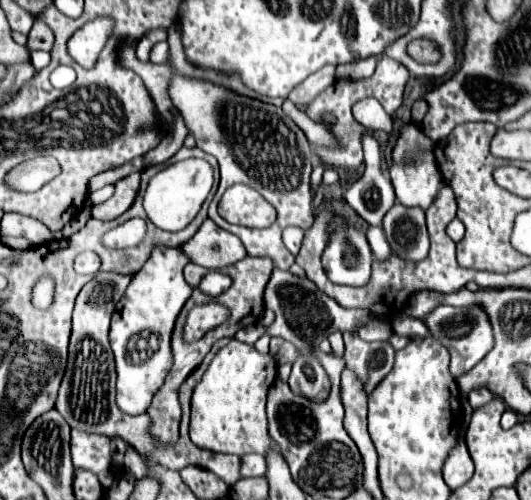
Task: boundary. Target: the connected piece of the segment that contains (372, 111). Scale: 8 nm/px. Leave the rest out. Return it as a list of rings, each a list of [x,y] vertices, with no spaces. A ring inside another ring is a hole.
[[[375,98],[359,100],[353,106],[353,116],[357,122],[361,122],[369,130],[382,130],[387,134],[392,131],[392,117],[383,110],[383,106]],[[359,112],[361,112],[361,118],[359,118]]]

